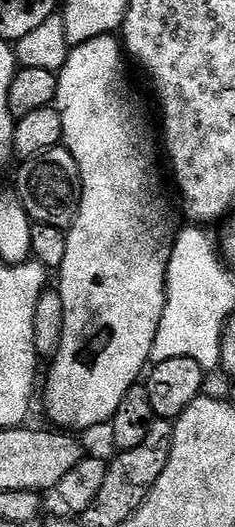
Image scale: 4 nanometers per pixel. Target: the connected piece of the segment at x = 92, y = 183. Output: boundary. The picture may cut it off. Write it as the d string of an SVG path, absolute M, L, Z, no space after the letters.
M107 34L98 37L94 37L92 40L86 41L84 44L78 44L71 48L68 55L66 65L61 71L58 72L56 80L58 81L58 93L56 94L56 102L54 104L56 112L62 117L62 129L64 130L64 137L62 140L63 146L67 147L68 152L74 157L74 161L78 165L80 170L80 184L82 185L82 193L80 194L80 208L76 214L76 220L73 221L72 226L67 228L66 234L68 240L66 241L66 261L62 261L62 265L58 268L58 275L60 275L60 284L58 284L58 290L62 297L62 309L64 310L64 324L62 325L62 341L58 345L56 354L51 356L50 362L52 363L48 367L48 380L43 380L42 391L44 387L44 411L48 414L49 424L55 425L60 429L67 429L72 433L81 433L80 431L88 431L91 427L100 427L103 425L111 424L114 413L118 413L118 405L122 405L122 397L126 397L126 393L131 387L137 386L138 380L136 379L145 374L146 368L149 366L151 349L154 348L155 334L158 333L159 322L162 321L163 309L167 303L167 275L168 275L168 263L171 261L171 251L175 244L178 234L178 226L176 227L176 219L172 216L172 207L168 204L168 199L164 196L164 191L160 188L160 163L156 160L156 151L158 155L158 139L152 136L152 131L148 128L148 119L144 116L144 111L140 108L138 100L132 96L132 87L128 84L128 71L124 68L126 64L126 52L122 46L121 40L117 38L115 34Z

